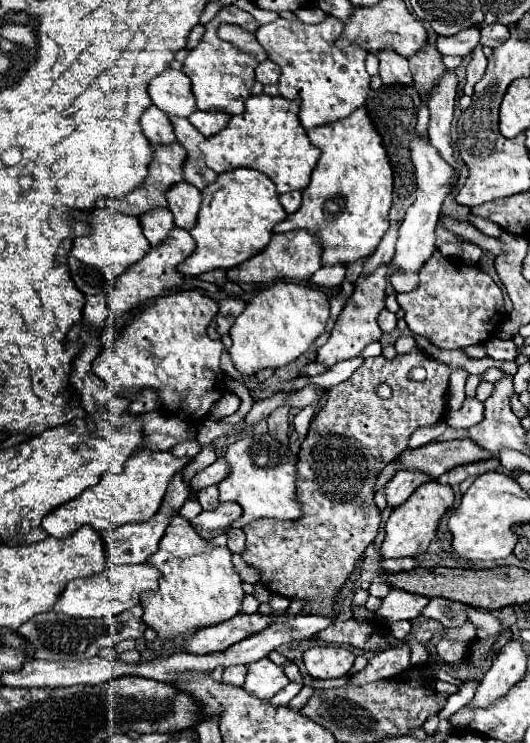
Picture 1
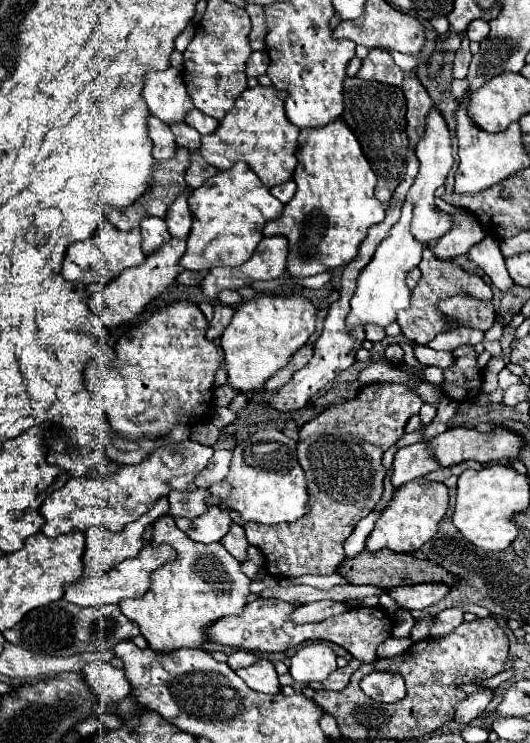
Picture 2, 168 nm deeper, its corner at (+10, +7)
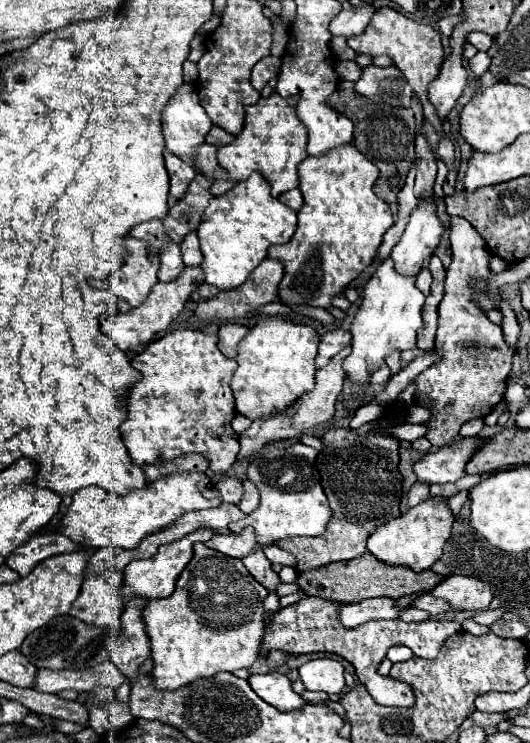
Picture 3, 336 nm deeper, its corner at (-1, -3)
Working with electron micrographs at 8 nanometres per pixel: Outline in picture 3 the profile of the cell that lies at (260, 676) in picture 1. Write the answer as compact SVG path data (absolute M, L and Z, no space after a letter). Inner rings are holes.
M278 671L266 675L250 675L248 683L258 697L280 711L292 711L306 703L298 693L294 693L290 679Z

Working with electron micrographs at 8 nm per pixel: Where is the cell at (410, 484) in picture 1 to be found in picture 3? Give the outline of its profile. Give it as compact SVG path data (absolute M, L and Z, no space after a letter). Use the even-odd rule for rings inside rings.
M466 437L458 443L450 443L440 449L428 451L420 461L414 463L414 475L420 483L452 483L464 477L464 463L472 457L472 451L482 441L478 437Z

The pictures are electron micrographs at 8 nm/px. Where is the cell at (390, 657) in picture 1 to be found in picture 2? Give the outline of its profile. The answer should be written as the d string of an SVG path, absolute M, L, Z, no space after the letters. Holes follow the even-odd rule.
M351 659L351 663L349 663L345 669L337 669L333 675L329 675L329 677L323 681L323 687L325 687L325 689L335 689L335 691L345 689L347 683L349 683L349 677L359 669L359 665L361 665L359 661Z

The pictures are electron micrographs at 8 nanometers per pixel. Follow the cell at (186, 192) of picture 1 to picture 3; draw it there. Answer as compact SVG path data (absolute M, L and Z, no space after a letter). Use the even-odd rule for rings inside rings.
M196 231L188 233L184 237L184 241L180 243L182 247L182 259L184 259L184 265L200 265L202 263L202 251L200 251L200 245L198 245L198 235Z

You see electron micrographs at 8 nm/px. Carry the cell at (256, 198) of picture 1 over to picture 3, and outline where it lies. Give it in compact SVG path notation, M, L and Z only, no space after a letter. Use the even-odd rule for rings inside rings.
M250 173L246 181L240 181L224 195L212 197L198 227L200 249L204 255L202 271L206 283L218 289L240 287L250 273L268 255L268 247L276 243L288 243L296 231L296 213L270 195L268 181L260 173Z

